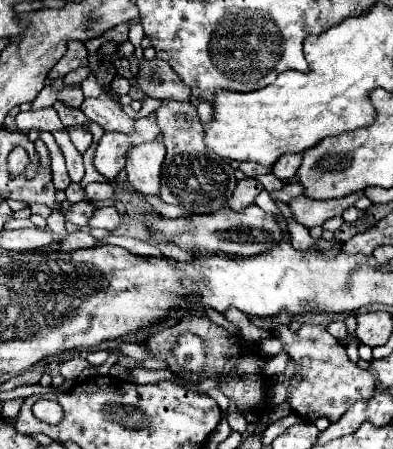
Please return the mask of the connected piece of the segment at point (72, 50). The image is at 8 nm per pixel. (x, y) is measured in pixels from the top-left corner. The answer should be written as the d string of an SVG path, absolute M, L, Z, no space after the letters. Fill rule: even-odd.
M67 41L67 53L57 61L57 65L49 71L47 77L65 77L77 67L87 67L87 49L81 41Z

